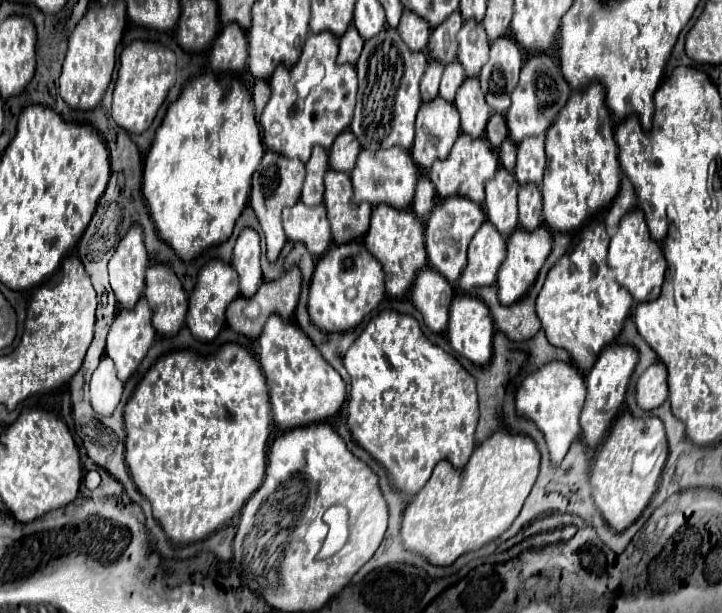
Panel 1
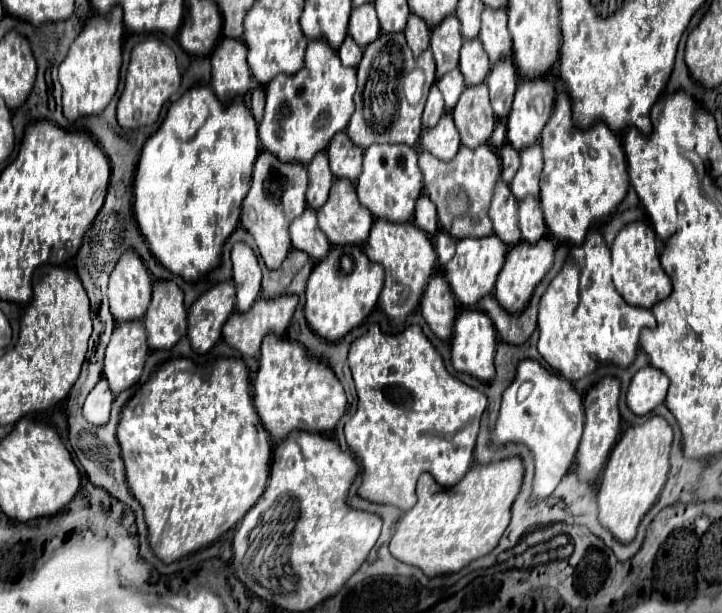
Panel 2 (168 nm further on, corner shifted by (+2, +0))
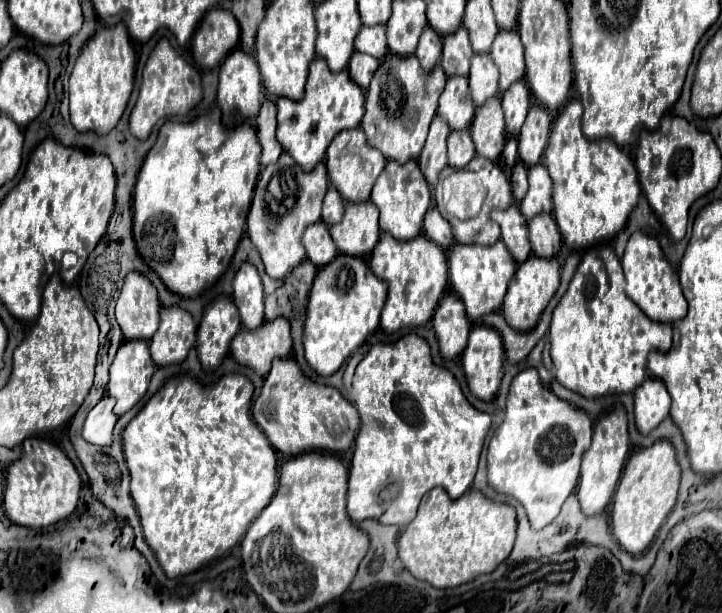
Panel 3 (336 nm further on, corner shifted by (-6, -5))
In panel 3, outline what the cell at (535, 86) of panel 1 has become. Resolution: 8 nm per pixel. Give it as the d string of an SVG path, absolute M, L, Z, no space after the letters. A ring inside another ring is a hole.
M530 106L526 122L518 134L518 154L524 164L532 166L536 160L542 160L542 154L548 144L552 118L544 106Z

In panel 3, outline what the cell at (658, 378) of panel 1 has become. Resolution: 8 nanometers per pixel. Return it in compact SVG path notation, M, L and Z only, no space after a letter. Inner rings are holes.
M648 376L648 380L640 384L640 388L636 388L634 392L636 428L642 434L648 434L668 414L670 414L670 394L666 392L664 380Z

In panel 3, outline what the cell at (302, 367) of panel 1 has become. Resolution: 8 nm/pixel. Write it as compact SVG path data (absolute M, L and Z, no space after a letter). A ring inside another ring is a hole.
M276 358L268 372L262 392L252 406L252 416L270 444L286 456L308 450L344 452L352 446L360 420L356 408L336 390L306 378L294 358Z

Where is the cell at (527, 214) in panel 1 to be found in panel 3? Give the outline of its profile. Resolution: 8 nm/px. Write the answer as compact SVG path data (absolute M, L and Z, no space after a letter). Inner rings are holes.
M538 214L528 222L528 238L534 256L552 258L560 250L562 236L550 214Z

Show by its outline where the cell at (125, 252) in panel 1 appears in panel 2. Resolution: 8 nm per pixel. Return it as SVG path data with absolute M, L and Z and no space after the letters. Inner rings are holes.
M126 251L118 259L108 285L108 301L114 319L118 323L142 319L148 309L150 295L152 275L134 251Z

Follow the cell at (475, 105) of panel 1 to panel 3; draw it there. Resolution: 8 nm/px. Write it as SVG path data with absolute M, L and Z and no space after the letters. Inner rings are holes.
M494 96L480 108L476 108L474 118L470 122L470 132L476 146L476 154L492 160L500 156L506 142L500 98Z

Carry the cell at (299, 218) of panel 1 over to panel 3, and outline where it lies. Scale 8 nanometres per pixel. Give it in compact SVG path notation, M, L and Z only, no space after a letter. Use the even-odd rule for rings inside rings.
M318 220L316 224L310 224L304 230L302 244L306 248L308 260L314 262L316 266L326 266L328 262L334 260L334 256L338 252L334 240L328 236L328 226L322 220Z

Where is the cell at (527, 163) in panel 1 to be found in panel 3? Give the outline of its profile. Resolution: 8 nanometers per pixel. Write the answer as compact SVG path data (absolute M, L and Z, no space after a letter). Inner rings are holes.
M538 162L532 168L528 168L528 182L530 182L530 188L520 202L520 210L530 220L532 216L536 216L540 212L552 210L552 200L550 200L552 182L550 182L546 166Z

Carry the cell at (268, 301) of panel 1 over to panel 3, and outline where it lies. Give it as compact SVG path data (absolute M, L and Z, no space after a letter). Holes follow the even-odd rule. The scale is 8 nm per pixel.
M286 318L266 320L256 330L240 328L230 344L230 352L238 364L254 368L260 376L266 376L274 358L286 358L292 350L290 322Z

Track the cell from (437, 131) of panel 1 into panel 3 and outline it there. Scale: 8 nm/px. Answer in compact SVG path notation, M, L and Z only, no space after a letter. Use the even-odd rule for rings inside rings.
M456 130L448 136L448 164L454 168L464 168L472 158L476 150L470 138L468 130Z

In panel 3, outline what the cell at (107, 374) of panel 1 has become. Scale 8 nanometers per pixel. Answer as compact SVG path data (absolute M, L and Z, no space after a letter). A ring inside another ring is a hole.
M104 396L90 410L90 414L84 422L84 428L82 428L84 440L88 440L90 444L96 444L96 446L108 446L112 442L112 430L118 420L118 416L112 412L112 408L114 408L112 396Z

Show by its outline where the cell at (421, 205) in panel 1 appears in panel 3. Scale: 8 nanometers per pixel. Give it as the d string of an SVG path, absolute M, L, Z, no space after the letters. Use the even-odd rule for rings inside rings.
M430 208L424 216L424 234L434 240L444 250L454 244L454 236L450 230L450 222L438 212L438 208Z

